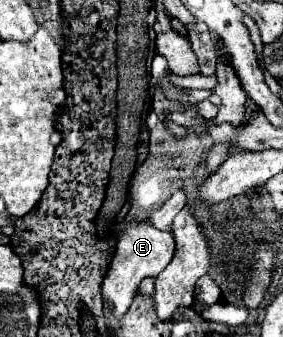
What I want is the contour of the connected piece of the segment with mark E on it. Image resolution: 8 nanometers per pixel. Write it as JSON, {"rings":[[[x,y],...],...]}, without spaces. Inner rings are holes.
{"rings":[[[145,222],[127,226],[123,230],[123,234],[117,242],[113,260],[109,264],[109,270],[105,274],[105,280],[101,284],[103,304],[113,314],[115,320],[123,320],[123,316],[129,312],[129,308],[137,296],[139,284],[145,278],[157,278],[157,274],[163,272],[163,268],[171,262],[173,252],[175,252],[175,240],[173,240],[171,232],[161,232]]]}

